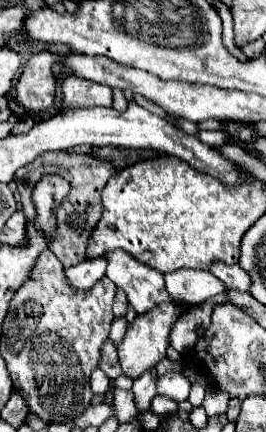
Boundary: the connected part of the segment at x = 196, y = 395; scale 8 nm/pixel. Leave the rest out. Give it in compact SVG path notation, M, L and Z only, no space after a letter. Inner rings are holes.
M192 383L192 389L190 389L190 397L188 397L188 401L192 403L192 407L200 407L202 401L204 401L204 395L206 395L206 387L200 385L200 383Z

